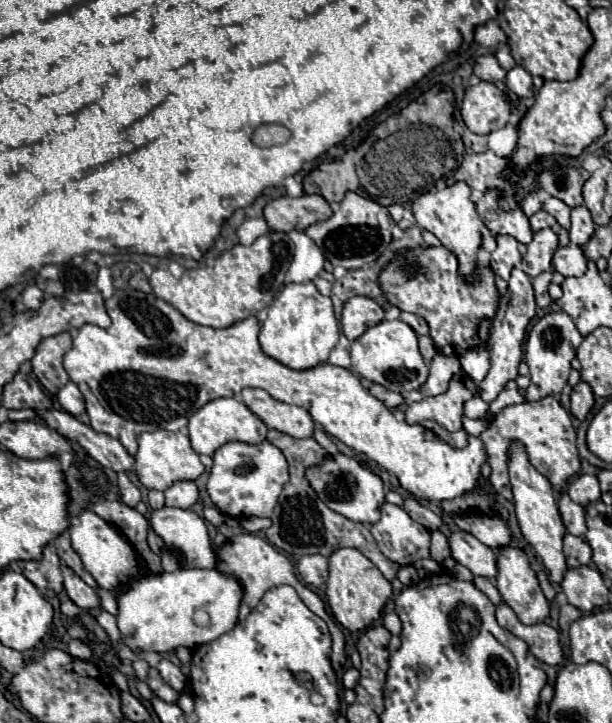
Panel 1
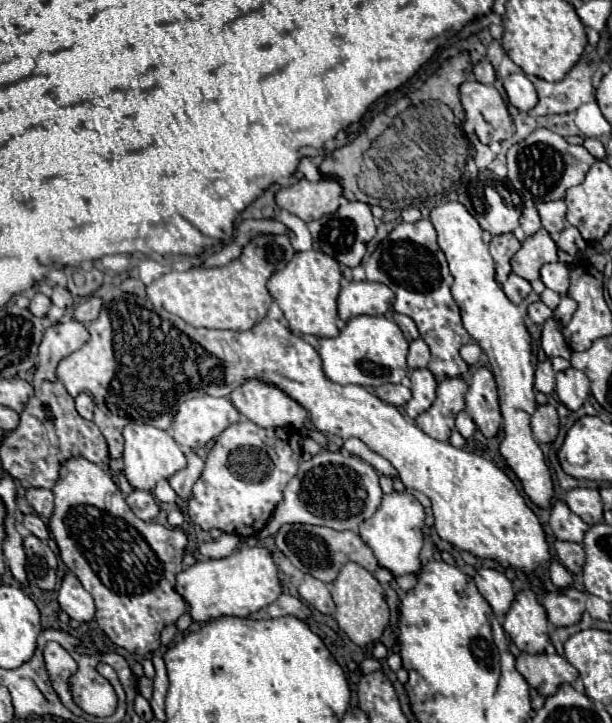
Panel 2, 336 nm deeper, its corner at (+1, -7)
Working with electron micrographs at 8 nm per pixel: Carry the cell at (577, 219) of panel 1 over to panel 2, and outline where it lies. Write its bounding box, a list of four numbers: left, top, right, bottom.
[557,226,587,256]

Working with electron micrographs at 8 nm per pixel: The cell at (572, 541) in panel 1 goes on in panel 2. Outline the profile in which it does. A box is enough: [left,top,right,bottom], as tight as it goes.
[555,542,585,576]

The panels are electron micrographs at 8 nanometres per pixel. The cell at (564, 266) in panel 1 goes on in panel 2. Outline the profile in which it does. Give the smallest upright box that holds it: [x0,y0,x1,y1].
[541,262,569,296]

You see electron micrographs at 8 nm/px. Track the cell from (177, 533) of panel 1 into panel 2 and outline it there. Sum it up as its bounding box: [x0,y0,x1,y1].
[127,490,159,522]

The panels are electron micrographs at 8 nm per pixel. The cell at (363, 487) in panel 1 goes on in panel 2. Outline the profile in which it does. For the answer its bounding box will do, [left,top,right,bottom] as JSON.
[259,450,381,538]

